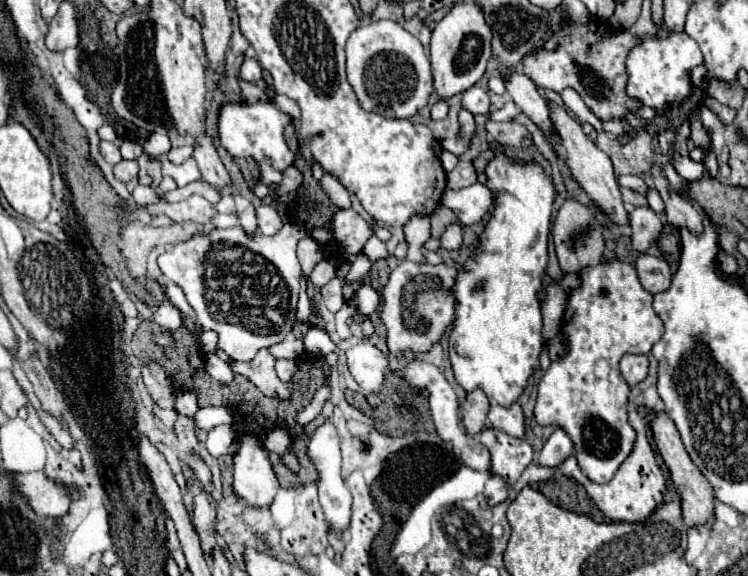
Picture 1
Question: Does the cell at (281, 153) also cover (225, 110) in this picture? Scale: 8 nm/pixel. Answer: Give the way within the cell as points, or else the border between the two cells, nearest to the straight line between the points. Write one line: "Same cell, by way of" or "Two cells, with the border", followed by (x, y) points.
Same cell, by way of (256, 127)

